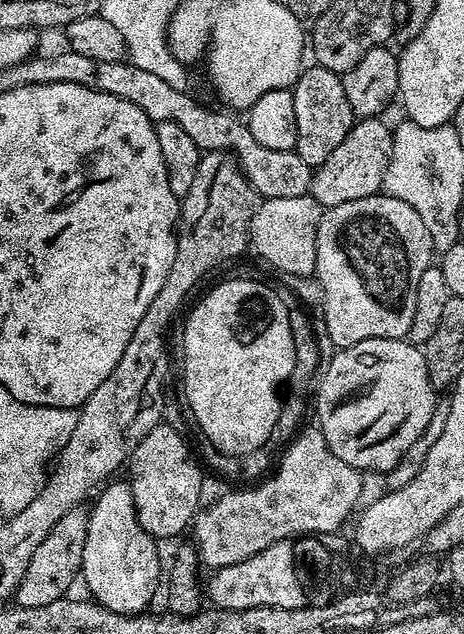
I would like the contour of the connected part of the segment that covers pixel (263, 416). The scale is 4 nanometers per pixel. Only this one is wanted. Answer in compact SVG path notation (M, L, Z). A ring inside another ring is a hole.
M227 280L216 288L211 288L199 300L199 305L187 316L187 325L183 328L183 396L191 407L191 416L199 423L203 436L212 444L216 453L227 458L242 458L258 448L266 445L267 439L273 434L273 426L277 426L277 418L283 409L281 393L291 379L295 351L293 350L293 330L289 330L289 304L271 288L258 284L255 280Z

